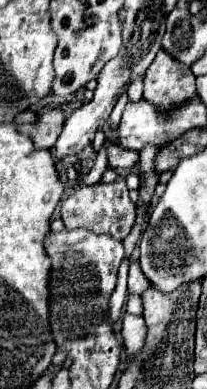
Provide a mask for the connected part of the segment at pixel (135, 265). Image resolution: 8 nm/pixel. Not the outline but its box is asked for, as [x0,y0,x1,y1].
[129,261,149,293]

